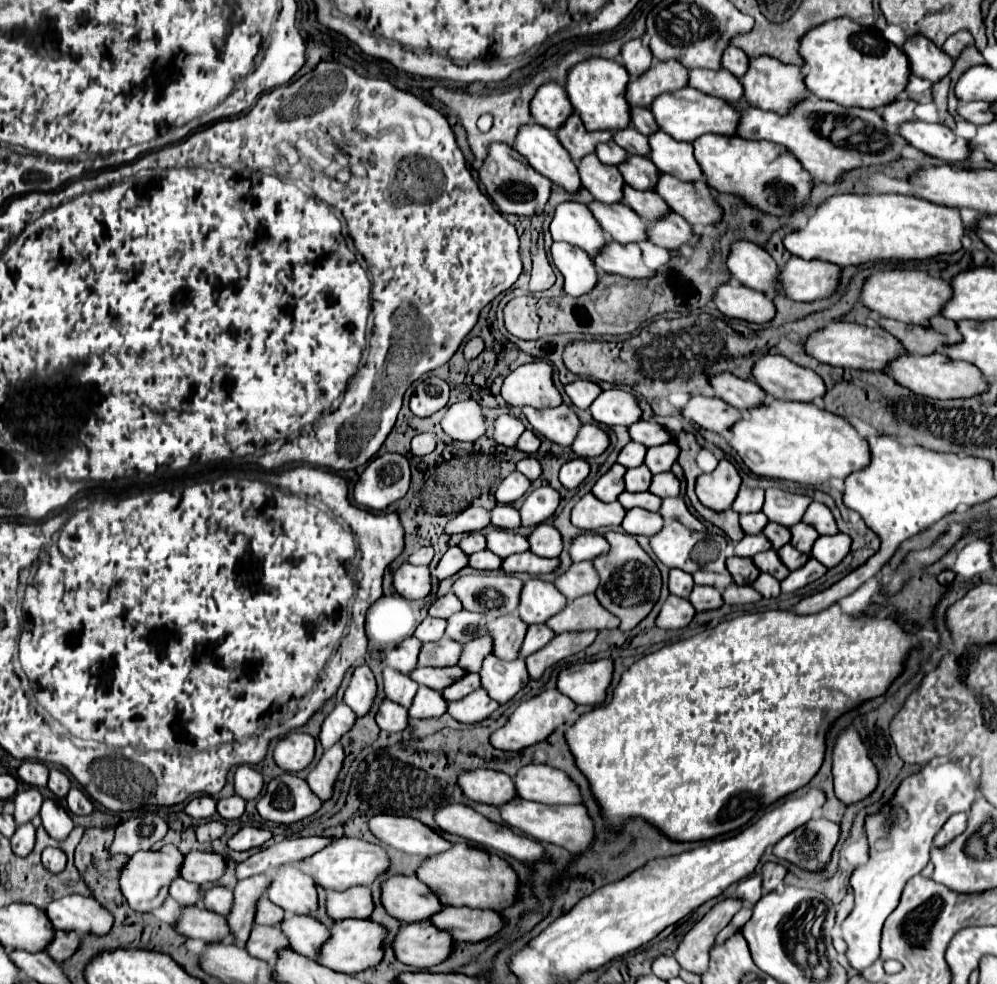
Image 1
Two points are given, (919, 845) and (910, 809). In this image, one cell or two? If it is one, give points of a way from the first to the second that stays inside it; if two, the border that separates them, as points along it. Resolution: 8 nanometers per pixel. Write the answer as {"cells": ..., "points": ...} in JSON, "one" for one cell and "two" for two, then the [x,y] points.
{"cells":"one","points":[[917,827]]}

